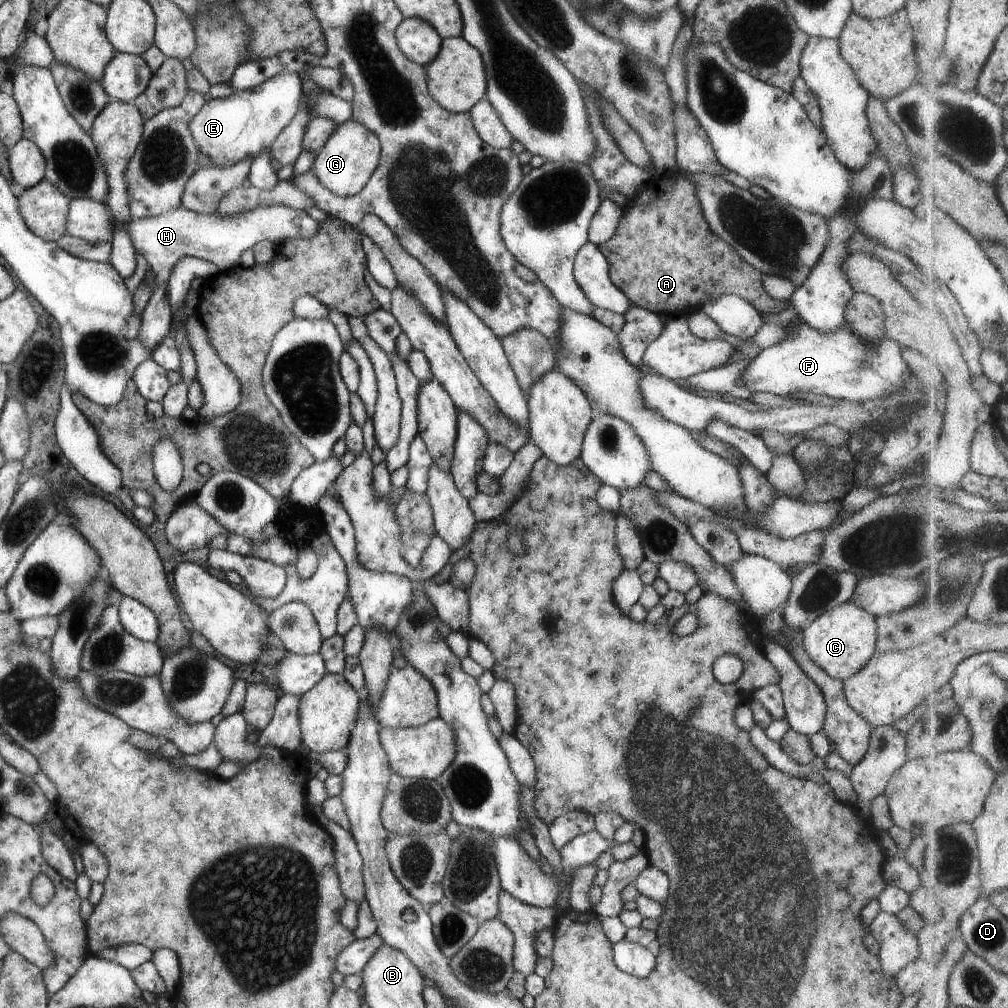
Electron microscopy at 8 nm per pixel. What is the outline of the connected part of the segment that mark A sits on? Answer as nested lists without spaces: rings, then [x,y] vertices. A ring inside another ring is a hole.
[[[667,172],[645,182],[641,192],[624,207],[615,232],[604,243],[598,244],[598,249],[605,257],[607,274],[614,286],[632,304],[660,315],[686,315],[697,310],[697,306],[705,300],[713,300],[723,294],[743,298],[760,314],[777,314],[790,303],[788,300],[771,298],[763,288],[761,273],[741,260],[737,252],[709,228],[701,212],[701,203],[695,196],[695,184],[677,173]]]

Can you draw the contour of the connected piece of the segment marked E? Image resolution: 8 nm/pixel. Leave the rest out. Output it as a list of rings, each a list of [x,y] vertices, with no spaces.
[[[277,72],[273,78],[269,78],[265,82],[258,84],[255,88],[241,90],[241,92],[233,91],[229,96],[221,98],[211,98],[205,102],[203,106],[189,120],[189,130],[199,152],[203,152],[205,156],[209,156],[209,160],[213,162],[210,166],[217,168],[227,168],[237,164],[239,160],[243,160],[245,156],[251,158],[251,162],[259,156],[261,150],[267,150],[271,157],[271,144],[277,138],[277,134],[289,124],[289,120],[295,114],[299,106],[301,97],[301,81],[295,72]]]

